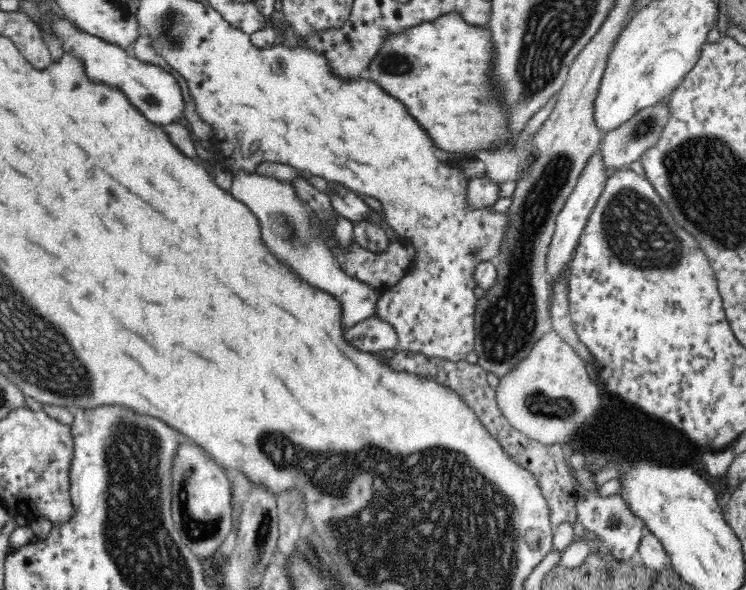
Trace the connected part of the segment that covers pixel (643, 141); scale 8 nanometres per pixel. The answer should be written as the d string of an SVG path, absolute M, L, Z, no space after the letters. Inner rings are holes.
M656 102L652 106L638 110L628 120L622 122L614 130L610 130L605 134L605 139L601 142L603 152L603 161L607 168L627 168L638 166L642 154L655 144L658 144L662 131L669 122L671 110L668 104L664 102Z

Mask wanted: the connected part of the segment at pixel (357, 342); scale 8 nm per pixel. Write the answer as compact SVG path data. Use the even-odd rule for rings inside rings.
M376 316L347 327L345 339L362 352L376 352L398 349L398 335L390 321Z

